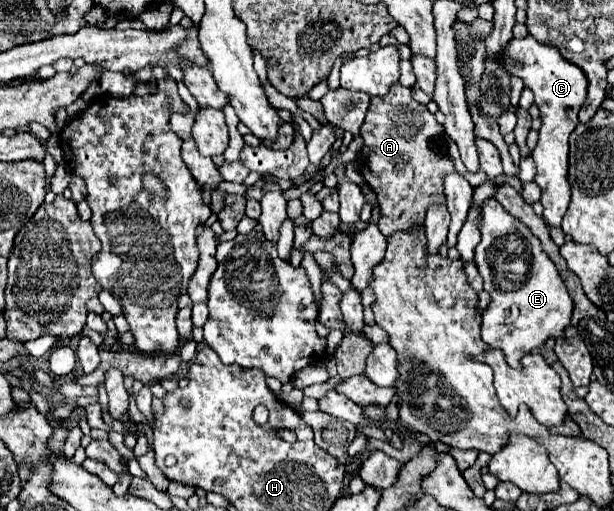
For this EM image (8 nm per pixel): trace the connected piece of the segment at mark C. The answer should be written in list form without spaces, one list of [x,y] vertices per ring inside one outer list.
[[[533,36],[523,40],[511,40],[503,52],[503,64],[511,76],[519,76],[525,80],[525,86],[533,90],[535,104],[541,112],[541,130],[539,142],[531,152],[537,164],[535,182],[541,188],[541,204],[543,204],[543,218],[549,226],[559,228],[569,206],[569,134],[577,126],[577,112],[585,102],[589,80],[579,66],[565,60],[555,46],[539,44]]]

